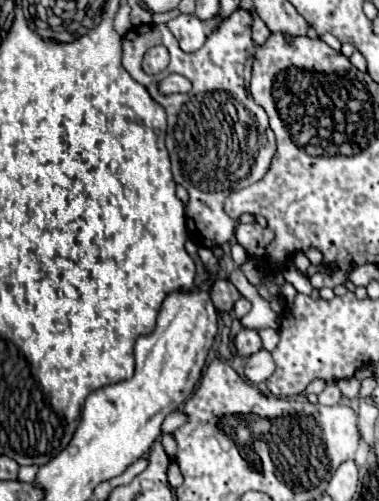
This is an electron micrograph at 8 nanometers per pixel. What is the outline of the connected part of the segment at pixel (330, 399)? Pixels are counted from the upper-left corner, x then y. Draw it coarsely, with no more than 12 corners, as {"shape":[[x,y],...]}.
{"shape":[[336,384],[326,386],[318,394],[320,404],[334,406],[340,402],[342,394]]}

